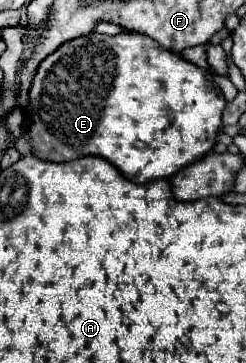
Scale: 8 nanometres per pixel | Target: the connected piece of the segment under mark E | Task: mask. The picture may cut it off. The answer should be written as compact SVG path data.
M91 32L61 44L39 64L27 106L31 146L47 144L49 160L63 162L87 154L103 156L127 174L129 180L143 184L169 178L209 154L215 146L227 100L209 70L165 50L149 36L139 32L119 32L117 36Z

